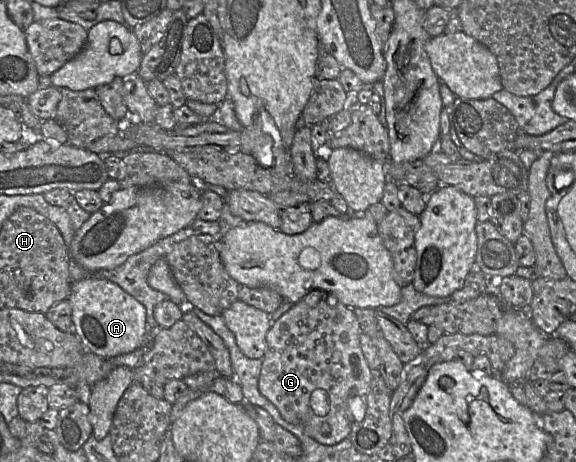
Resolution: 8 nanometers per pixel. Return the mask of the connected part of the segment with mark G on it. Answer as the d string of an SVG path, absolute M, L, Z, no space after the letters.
M320 289L311 291L300 302L294 304L288 312L283 314L274 324L272 324L267 333L267 347L262 359L258 389L264 397L275 405L286 421L297 426L306 435L323 445L335 445L342 440L349 438L353 424L357 421L361 421L365 416L367 396L370 391L373 372L369 368L360 346L360 335L362 333L360 323L354 310L340 303L334 294Z

